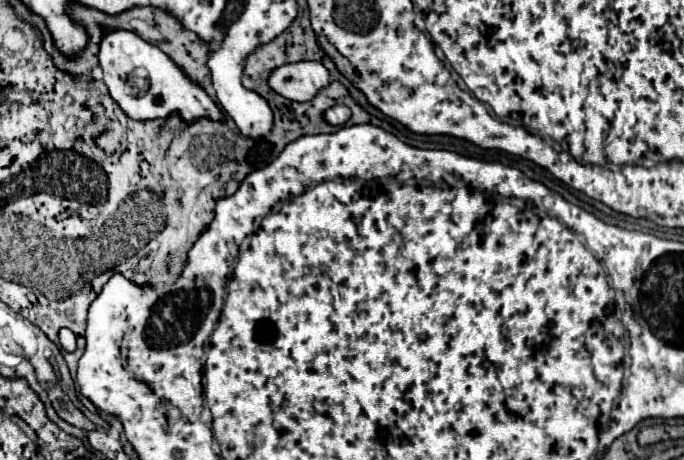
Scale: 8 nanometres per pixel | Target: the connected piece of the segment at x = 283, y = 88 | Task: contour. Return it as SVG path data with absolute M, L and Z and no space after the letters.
M295 62L285 64L269 76L269 86L295 102L309 102L319 90L329 86L331 74L321 62Z

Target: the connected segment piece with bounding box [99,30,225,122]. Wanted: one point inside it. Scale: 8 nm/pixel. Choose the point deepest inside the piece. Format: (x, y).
(146, 83)

